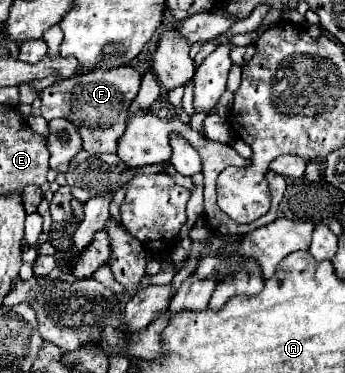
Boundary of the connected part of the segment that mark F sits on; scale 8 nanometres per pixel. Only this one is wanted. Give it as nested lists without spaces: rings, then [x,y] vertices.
[[[131,66],[113,68],[109,72],[93,70],[85,74],[77,74],[73,78],[59,80],[57,84],[45,88],[39,98],[43,102],[43,118],[49,122],[53,118],[65,120],[99,120],[99,128],[91,128],[87,124],[79,124],[77,130],[83,140],[83,150],[89,154],[115,152],[117,140],[121,132],[125,132],[125,124],[129,118],[129,106],[137,96],[141,86],[141,74]]]

